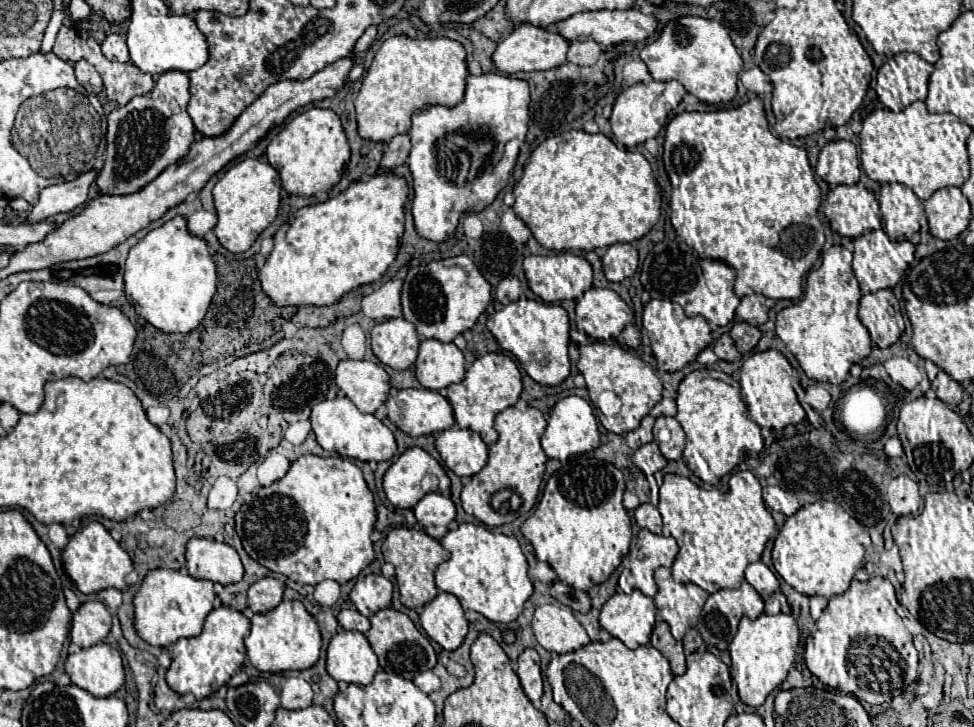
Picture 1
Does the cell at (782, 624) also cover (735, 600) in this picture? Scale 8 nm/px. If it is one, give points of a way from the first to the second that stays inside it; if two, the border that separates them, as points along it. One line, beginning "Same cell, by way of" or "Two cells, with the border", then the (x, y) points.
Two cells, with the border (729, 650), (730, 643), (734, 635), (736, 635), (742, 617), (746, 616), (754, 620), (764, 612)

